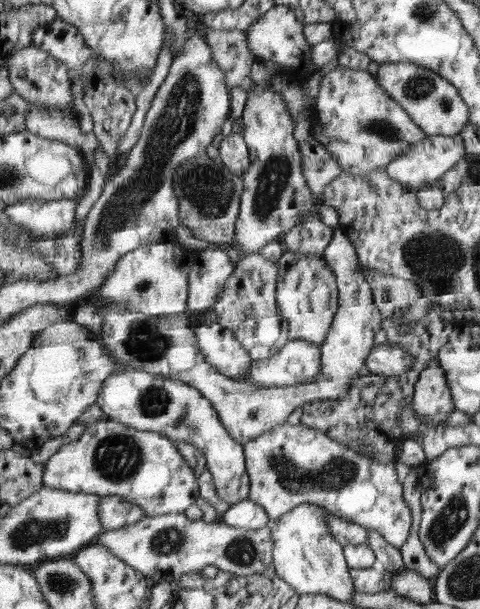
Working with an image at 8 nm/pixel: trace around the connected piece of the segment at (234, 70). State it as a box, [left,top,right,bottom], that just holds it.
[206,29,258,94]

